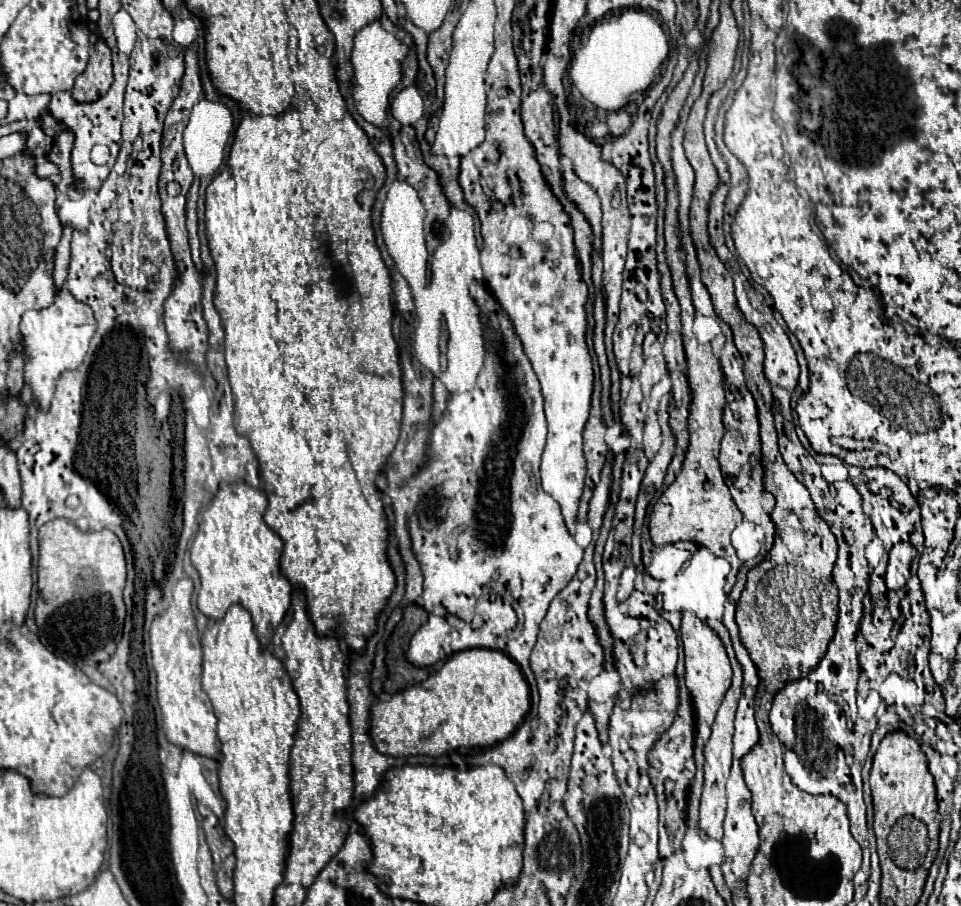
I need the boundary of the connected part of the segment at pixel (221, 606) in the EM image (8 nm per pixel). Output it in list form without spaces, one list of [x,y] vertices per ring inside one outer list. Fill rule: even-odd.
[[[245,482],[223,484],[219,486],[207,510],[203,512],[197,536],[191,544],[191,562],[201,574],[201,590],[197,596],[197,608],[209,620],[221,620],[233,604],[241,604],[245,610],[249,610],[253,618],[255,634],[263,648],[269,646],[273,632],[285,618],[291,606],[291,594],[293,594],[293,586],[281,576],[280,560],[283,554],[283,540],[265,524],[263,520],[265,510],[267,510],[267,498],[261,490],[255,490]]]

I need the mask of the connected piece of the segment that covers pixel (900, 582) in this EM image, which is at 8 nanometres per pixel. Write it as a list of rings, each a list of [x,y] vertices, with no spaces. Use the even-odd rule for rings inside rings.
[[[899,542],[889,552],[889,564],[885,574],[885,584],[889,590],[901,590],[909,580],[909,566],[915,556],[915,548],[909,542]]]

